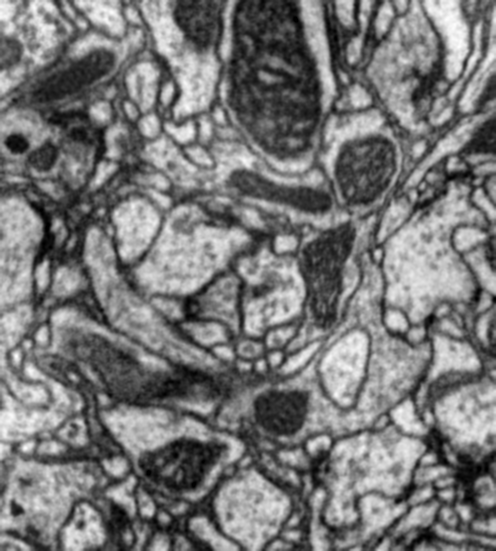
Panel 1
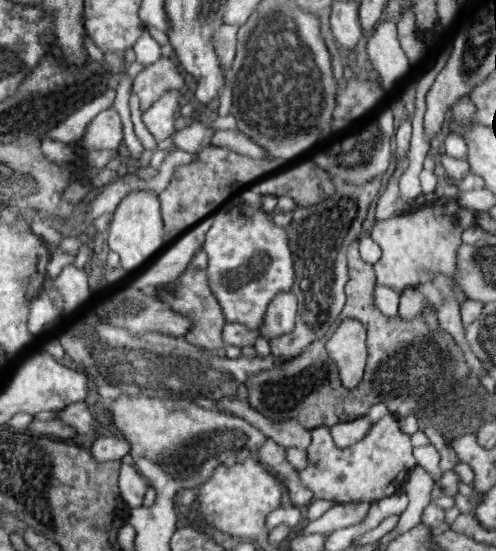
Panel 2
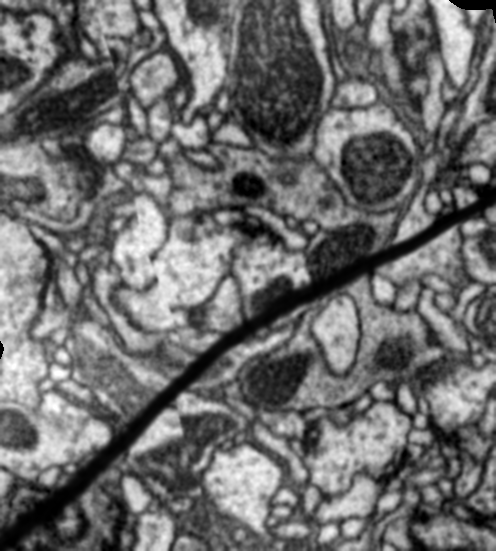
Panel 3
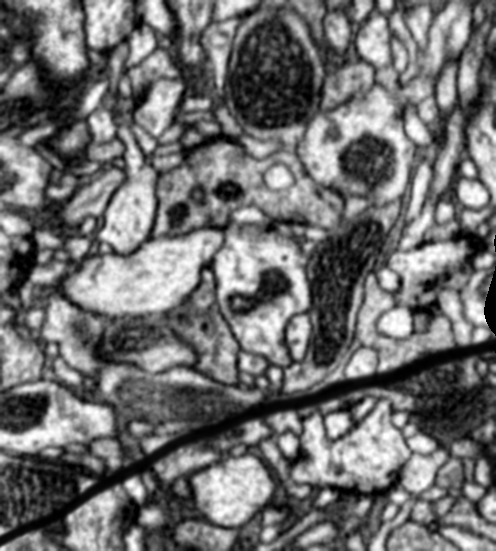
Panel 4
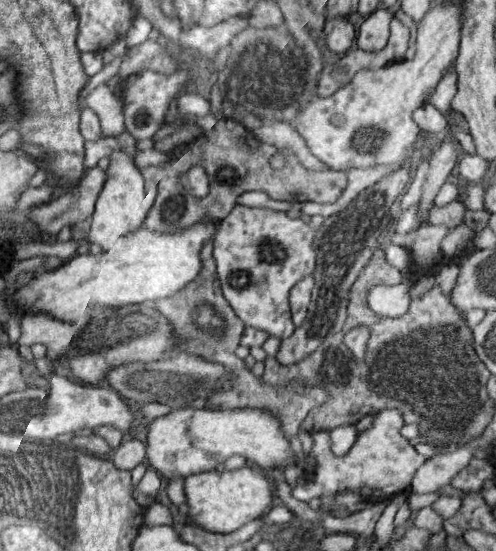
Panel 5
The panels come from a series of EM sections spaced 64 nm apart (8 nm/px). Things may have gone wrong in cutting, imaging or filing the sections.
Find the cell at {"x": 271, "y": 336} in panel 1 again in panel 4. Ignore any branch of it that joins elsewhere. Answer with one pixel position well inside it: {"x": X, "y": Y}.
{"x": 299, "y": 328}

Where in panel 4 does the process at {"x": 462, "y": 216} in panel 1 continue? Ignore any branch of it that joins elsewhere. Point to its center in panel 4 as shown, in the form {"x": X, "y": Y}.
{"x": 452, "y": 261}

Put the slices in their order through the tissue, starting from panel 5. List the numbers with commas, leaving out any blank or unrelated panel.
5, 4, 2, 3, 1

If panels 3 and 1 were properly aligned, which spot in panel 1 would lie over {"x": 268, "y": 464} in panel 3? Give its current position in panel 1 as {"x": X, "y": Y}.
{"x": 273, "y": 493}

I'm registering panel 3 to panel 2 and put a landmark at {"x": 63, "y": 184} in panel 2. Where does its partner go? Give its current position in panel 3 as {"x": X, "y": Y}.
{"x": 62, "y": 192}

